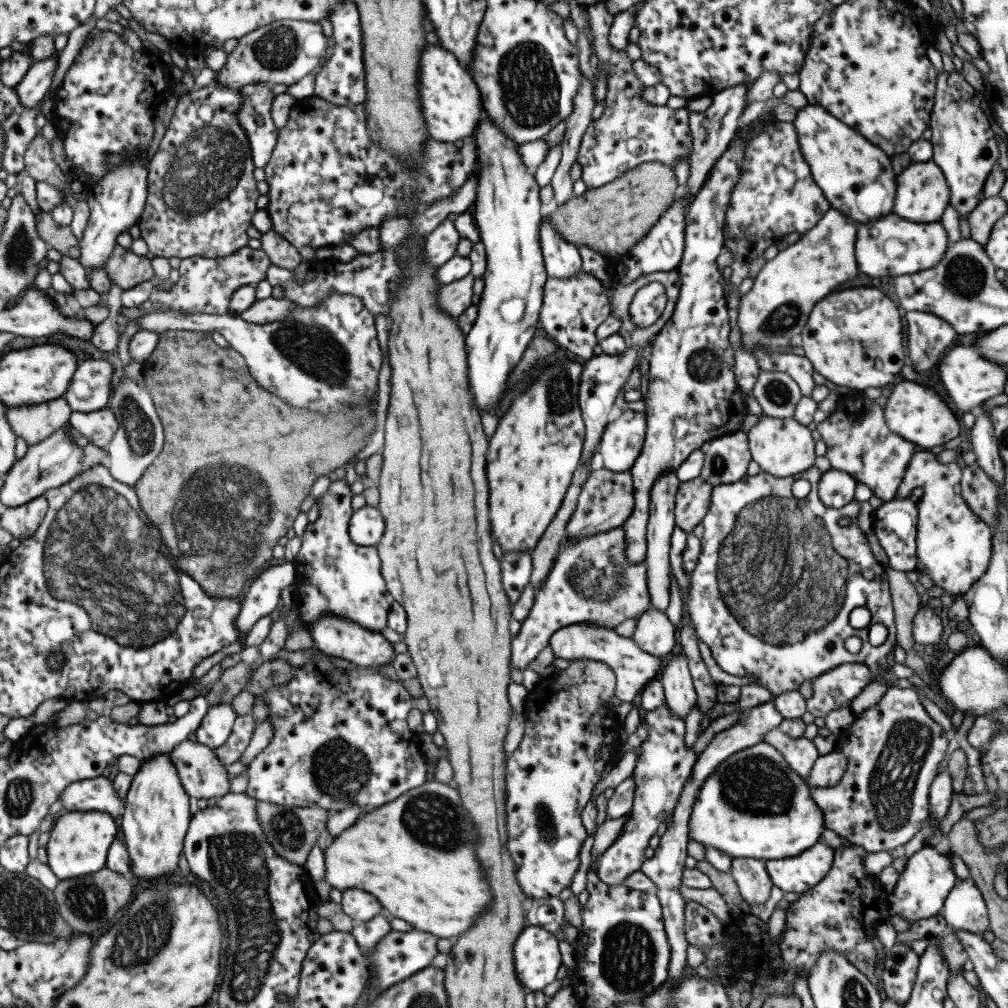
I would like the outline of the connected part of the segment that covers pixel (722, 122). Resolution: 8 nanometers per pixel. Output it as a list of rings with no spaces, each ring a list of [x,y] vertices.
[[[748,83],[738,84],[727,88],[712,97],[710,107],[701,113],[689,110],[689,127],[693,138],[693,147],[689,156],[690,174],[686,182],[686,187],[680,189],[680,192],[686,197],[690,197],[690,202],[694,199],[700,186],[706,182],[716,161],[719,159],[731,141],[737,134],[737,128],[740,126],[740,115],[743,113],[747,99]]]

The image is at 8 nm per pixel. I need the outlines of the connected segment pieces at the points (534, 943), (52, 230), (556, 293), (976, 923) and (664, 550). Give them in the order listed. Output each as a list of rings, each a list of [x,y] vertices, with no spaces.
[[[538,926],[524,927],[514,943],[514,968],[526,992],[542,991],[552,984],[560,966],[558,938]]]
[[[43,211],[41,217],[36,220],[38,234],[49,248],[55,248],[62,256],[69,256],[80,262],[81,248],[69,226],[58,226],[51,213]]]
[[[582,270],[570,278],[548,278],[543,295],[539,321],[544,332],[561,346],[563,352],[573,352],[582,358],[589,359],[593,355],[594,346],[599,344],[596,329],[612,311],[602,282]]]
[[[971,879],[958,880],[948,894],[943,915],[954,928],[954,932],[968,930],[981,935],[989,928],[987,906],[980,890]]]
[[[668,471],[653,484],[651,490],[649,524],[647,525],[647,551],[644,561],[647,570],[647,587],[651,598],[651,608],[656,610],[665,611],[670,602],[671,564],[669,563],[669,550],[675,526],[675,496],[680,483],[681,480],[676,477],[676,471]]]

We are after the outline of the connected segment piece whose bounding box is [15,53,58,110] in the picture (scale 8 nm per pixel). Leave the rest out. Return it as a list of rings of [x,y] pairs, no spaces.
[[[58,53],[52,54],[46,60],[37,61],[34,66],[28,69],[20,84],[15,86],[19,101],[27,109],[34,110],[41,100],[46,97],[52,84],[56,67],[58,67]]]

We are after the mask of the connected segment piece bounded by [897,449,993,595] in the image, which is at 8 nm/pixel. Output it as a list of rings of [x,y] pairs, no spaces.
[[[918,449],[910,459],[904,479],[897,491],[898,497],[908,497],[912,490],[921,491],[918,503],[917,522],[917,557],[919,572],[928,574],[934,585],[944,588],[950,594],[965,593],[986,572],[992,552],[993,532],[982,518],[972,512],[961,495],[962,464],[955,461],[951,464],[940,464],[938,456],[928,450]]]

